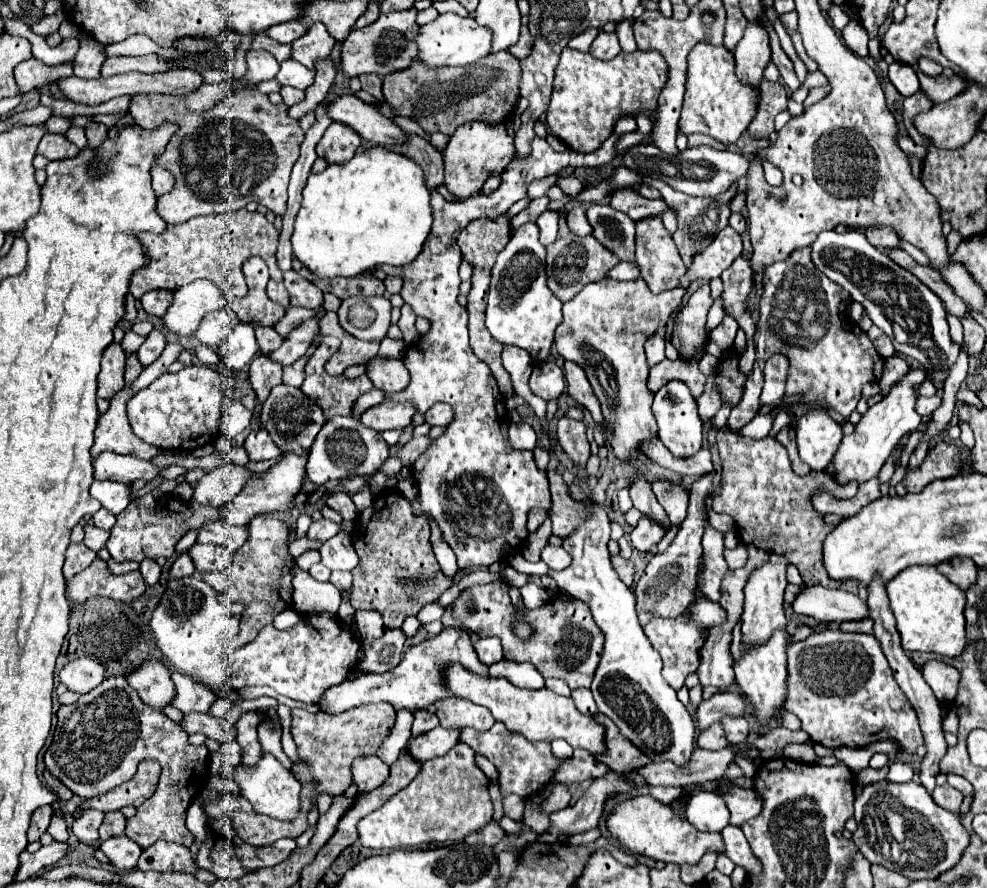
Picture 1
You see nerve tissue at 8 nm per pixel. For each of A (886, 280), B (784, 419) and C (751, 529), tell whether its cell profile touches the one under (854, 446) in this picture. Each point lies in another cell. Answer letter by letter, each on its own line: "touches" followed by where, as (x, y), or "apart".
A: touches (924, 370)
B: apart
C: touches (842, 482)

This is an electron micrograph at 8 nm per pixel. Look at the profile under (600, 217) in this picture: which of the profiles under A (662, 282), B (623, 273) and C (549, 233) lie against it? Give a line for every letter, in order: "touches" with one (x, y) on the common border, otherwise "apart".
A: touches (635, 244)
B: touches (628, 262)
C: apart

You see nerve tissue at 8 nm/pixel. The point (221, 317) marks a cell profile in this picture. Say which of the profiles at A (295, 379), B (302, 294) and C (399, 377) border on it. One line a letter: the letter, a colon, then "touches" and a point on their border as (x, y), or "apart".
A: apart
B: apart
C: apart

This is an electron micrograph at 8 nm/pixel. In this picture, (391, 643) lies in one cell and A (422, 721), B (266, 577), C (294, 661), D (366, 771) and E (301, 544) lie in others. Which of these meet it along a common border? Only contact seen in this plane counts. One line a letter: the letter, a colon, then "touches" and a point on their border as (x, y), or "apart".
A: apart
B: apart
C: touches (357, 655)
D: apart
E: apart

